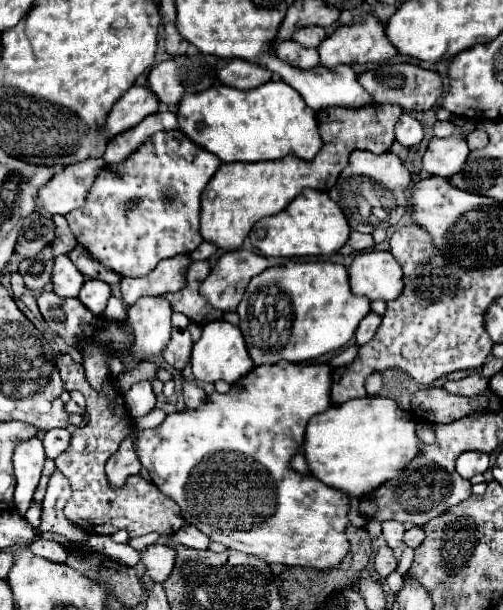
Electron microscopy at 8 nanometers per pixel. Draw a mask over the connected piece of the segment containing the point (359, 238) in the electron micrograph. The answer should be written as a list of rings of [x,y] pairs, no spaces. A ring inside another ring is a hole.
[[[353,231],[349,241],[343,245],[341,253],[343,255],[349,255],[349,253],[357,253],[357,251],[365,251],[365,249],[371,249],[375,245],[373,241],[373,235],[365,235],[365,233],[357,233]]]

